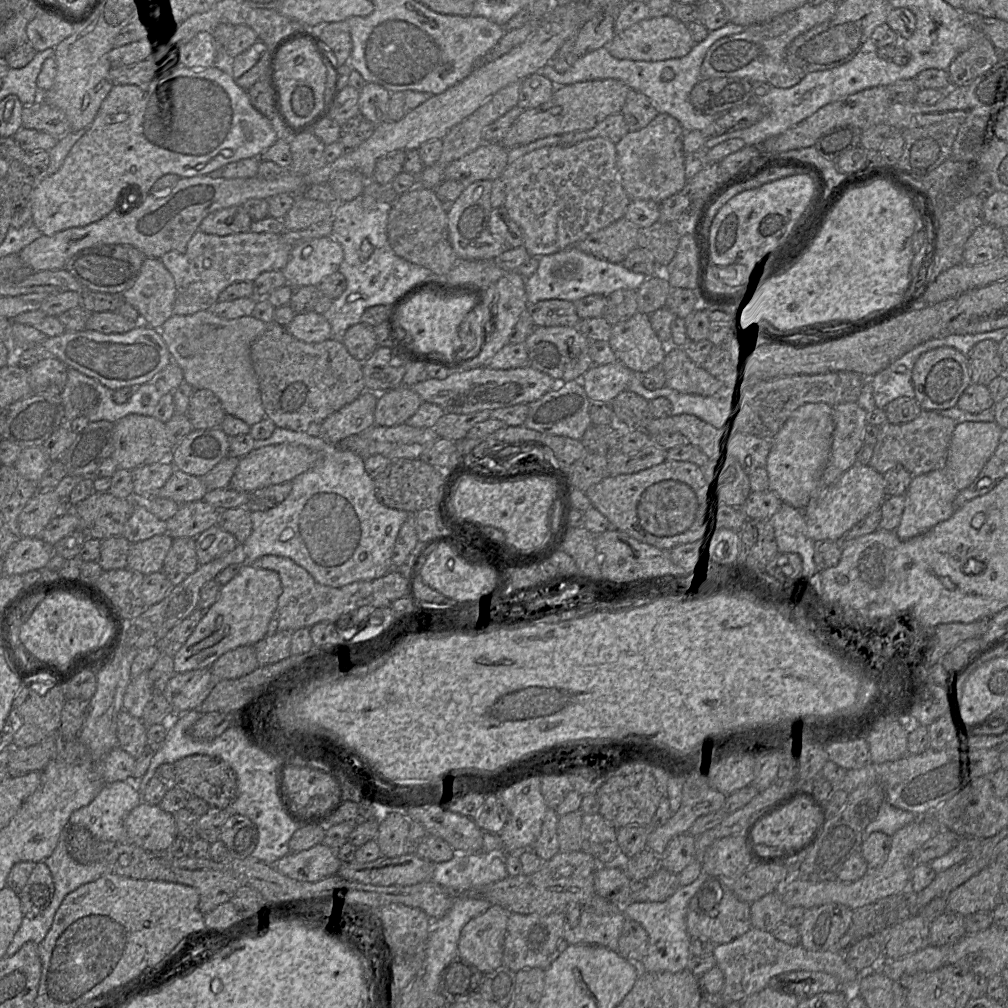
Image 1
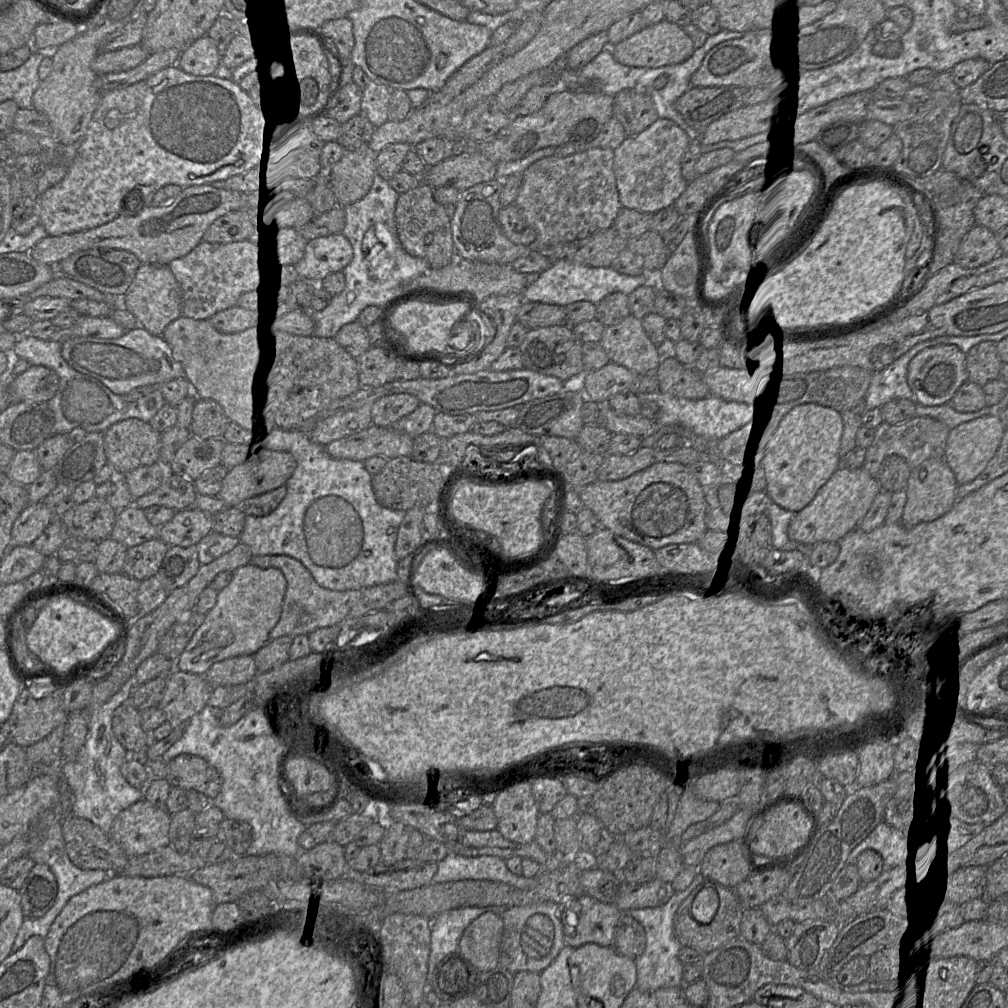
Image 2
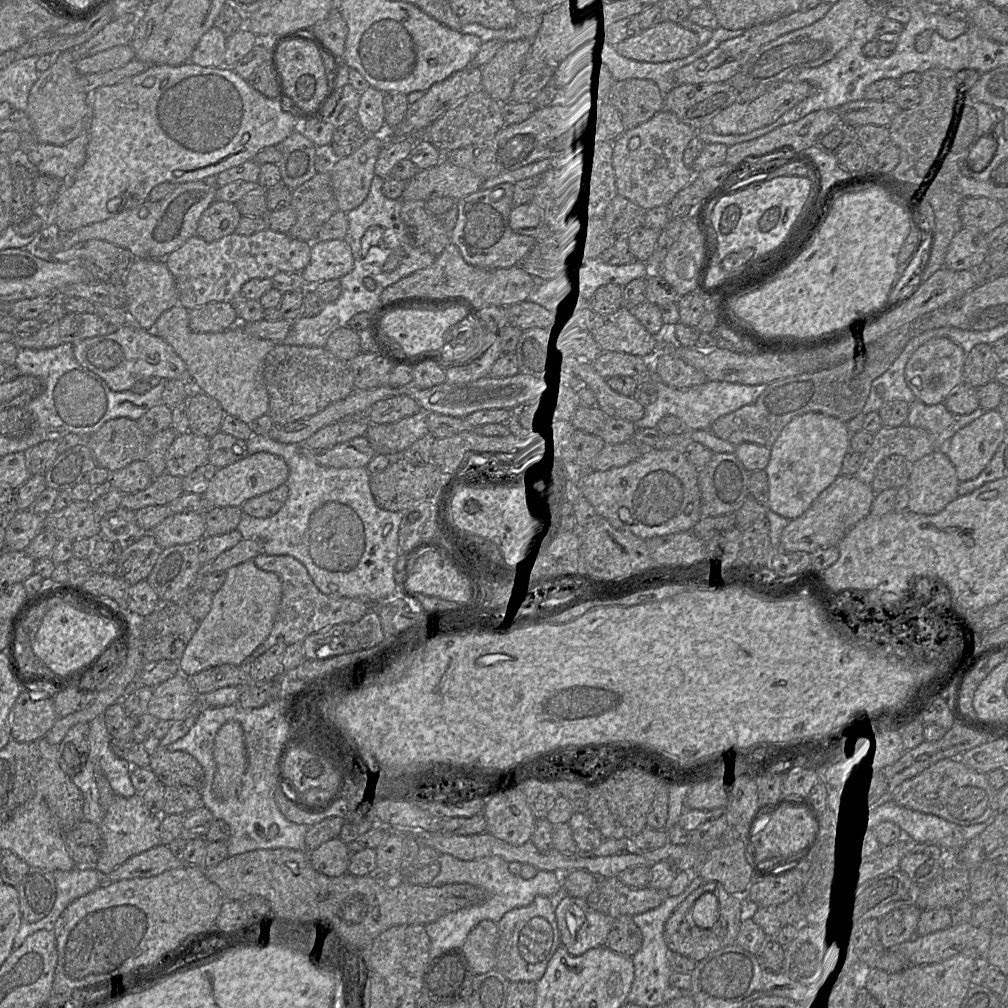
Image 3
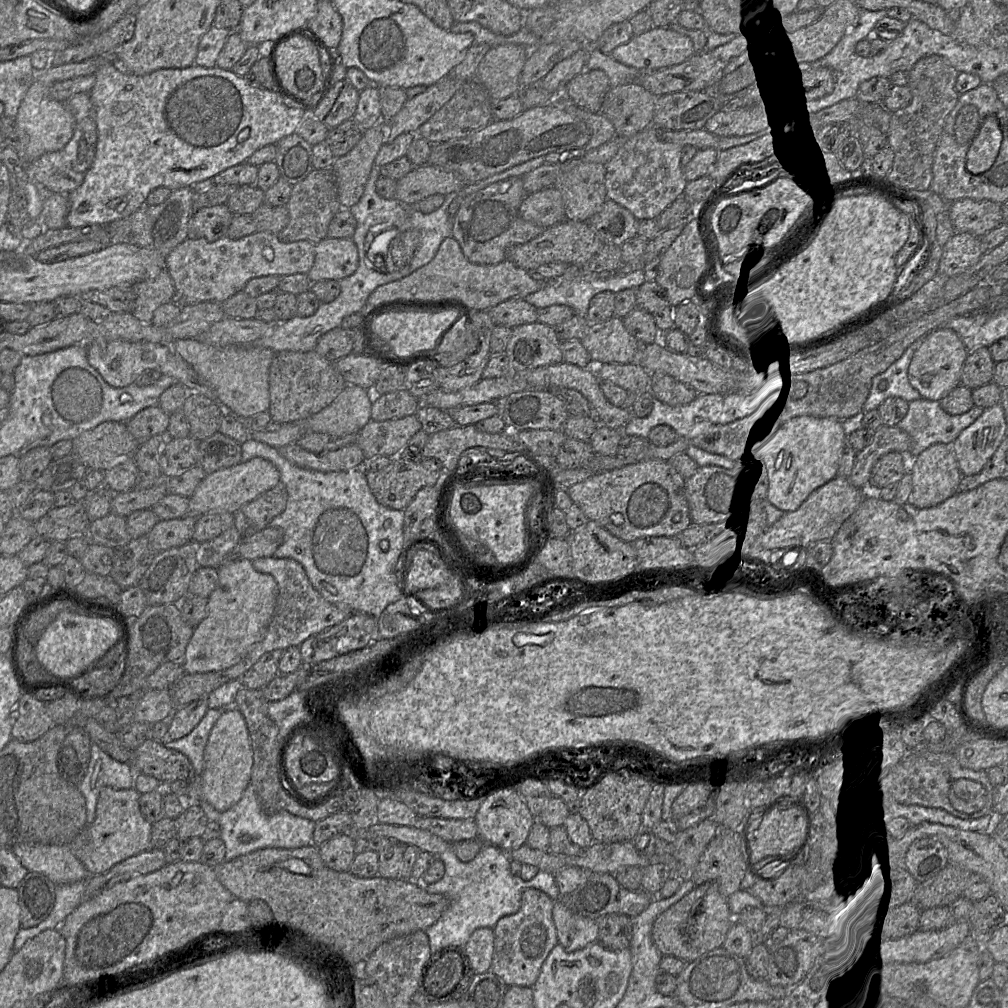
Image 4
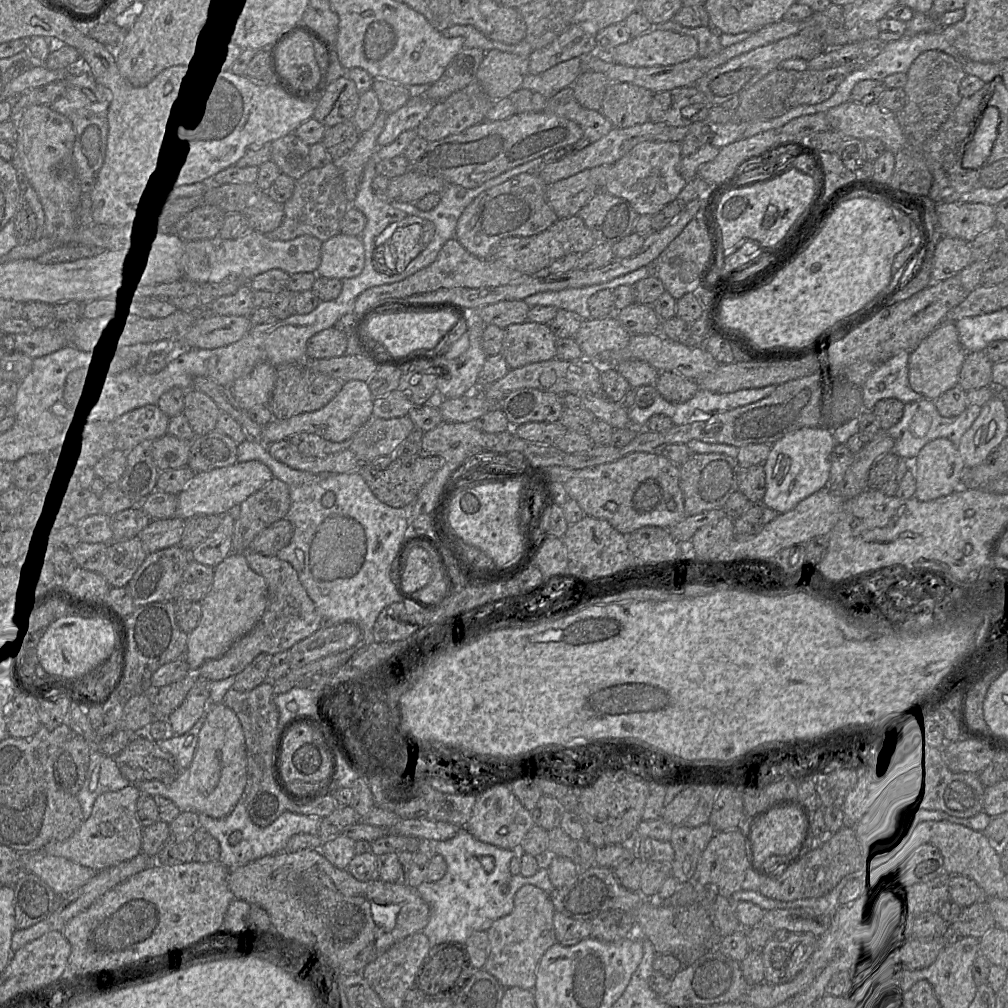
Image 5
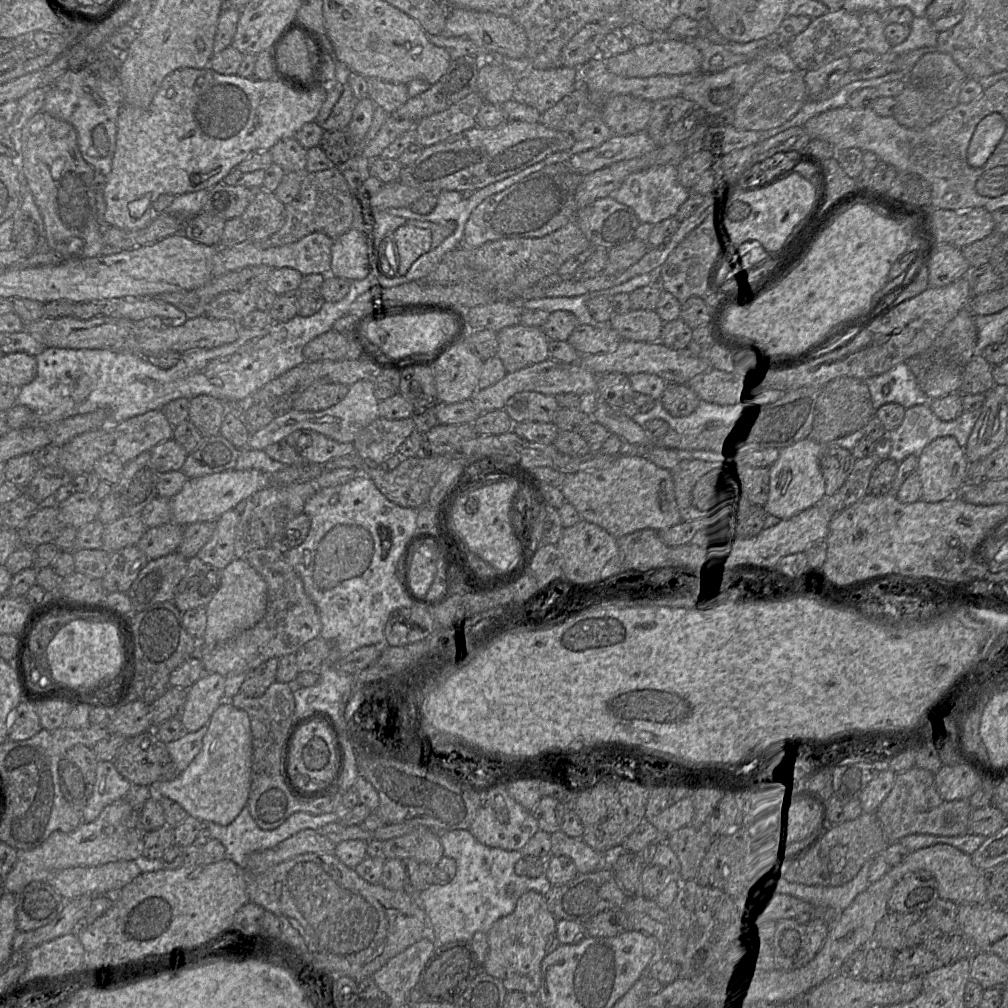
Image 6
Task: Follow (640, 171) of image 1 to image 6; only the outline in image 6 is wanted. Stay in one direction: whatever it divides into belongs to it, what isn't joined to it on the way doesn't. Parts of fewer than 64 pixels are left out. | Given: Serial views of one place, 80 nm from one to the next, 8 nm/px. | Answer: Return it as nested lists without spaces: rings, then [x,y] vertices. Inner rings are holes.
[[[661,165],[629,175],[612,195],[616,201],[632,208],[640,223],[655,225],[674,217],[690,191],[678,180],[677,166]]]

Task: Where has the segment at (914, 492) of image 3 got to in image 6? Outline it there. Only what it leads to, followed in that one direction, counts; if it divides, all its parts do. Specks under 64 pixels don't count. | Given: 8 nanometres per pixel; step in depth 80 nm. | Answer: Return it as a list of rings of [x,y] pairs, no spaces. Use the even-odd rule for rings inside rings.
[[[941,436],[930,442],[918,456],[916,471],[922,486],[920,500],[936,503],[956,495],[965,484],[969,463],[964,448],[953,436]]]

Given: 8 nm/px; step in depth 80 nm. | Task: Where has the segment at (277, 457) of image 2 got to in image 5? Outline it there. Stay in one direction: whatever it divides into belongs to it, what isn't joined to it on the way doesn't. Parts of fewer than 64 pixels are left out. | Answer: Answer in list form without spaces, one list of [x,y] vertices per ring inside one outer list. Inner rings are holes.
[[[257,460],[237,462],[231,466],[196,473],[184,491],[178,494],[178,507],[175,517],[191,520],[207,515],[223,516],[264,488],[273,478],[271,469]]]

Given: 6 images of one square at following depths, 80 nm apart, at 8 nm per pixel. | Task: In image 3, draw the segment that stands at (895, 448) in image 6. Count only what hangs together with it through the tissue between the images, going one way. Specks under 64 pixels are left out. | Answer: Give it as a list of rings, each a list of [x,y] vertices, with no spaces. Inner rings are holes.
[[[921,401],[910,404],[905,424],[927,430],[934,438],[935,450],[944,449],[951,437],[986,412],[979,407],[970,414],[954,414],[944,403],[927,405]]]

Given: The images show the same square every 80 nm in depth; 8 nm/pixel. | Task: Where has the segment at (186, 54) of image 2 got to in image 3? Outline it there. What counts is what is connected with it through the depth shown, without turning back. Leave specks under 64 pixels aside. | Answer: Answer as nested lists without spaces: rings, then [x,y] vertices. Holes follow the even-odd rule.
[[[212,27],[202,35],[189,62],[202,67],[219,67],[224,65],[227,37],[218,28]]]

